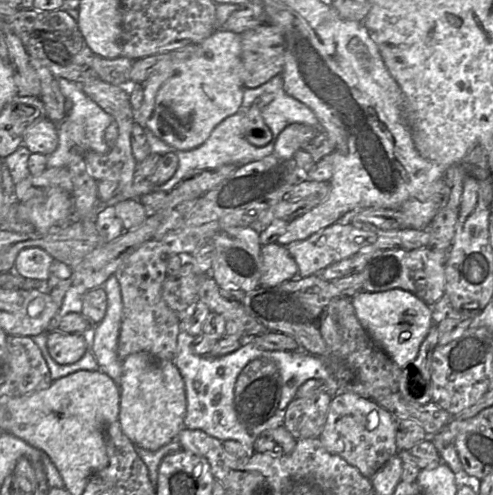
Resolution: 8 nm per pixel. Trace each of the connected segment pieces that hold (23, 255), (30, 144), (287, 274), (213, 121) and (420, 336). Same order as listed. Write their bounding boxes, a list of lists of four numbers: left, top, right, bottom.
[[13,247,52,280],[22,118,58,156],[260,243,299,287],[140,28,244,150],[351,288,434,369]]

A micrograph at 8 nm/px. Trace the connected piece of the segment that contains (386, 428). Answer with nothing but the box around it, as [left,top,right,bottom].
[319,392,398,478]

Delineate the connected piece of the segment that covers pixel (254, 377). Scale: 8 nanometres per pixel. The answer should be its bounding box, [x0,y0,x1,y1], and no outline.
[233,358,281,428]

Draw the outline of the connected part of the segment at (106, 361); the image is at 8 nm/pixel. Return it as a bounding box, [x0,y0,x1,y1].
[91,275,123,386]

